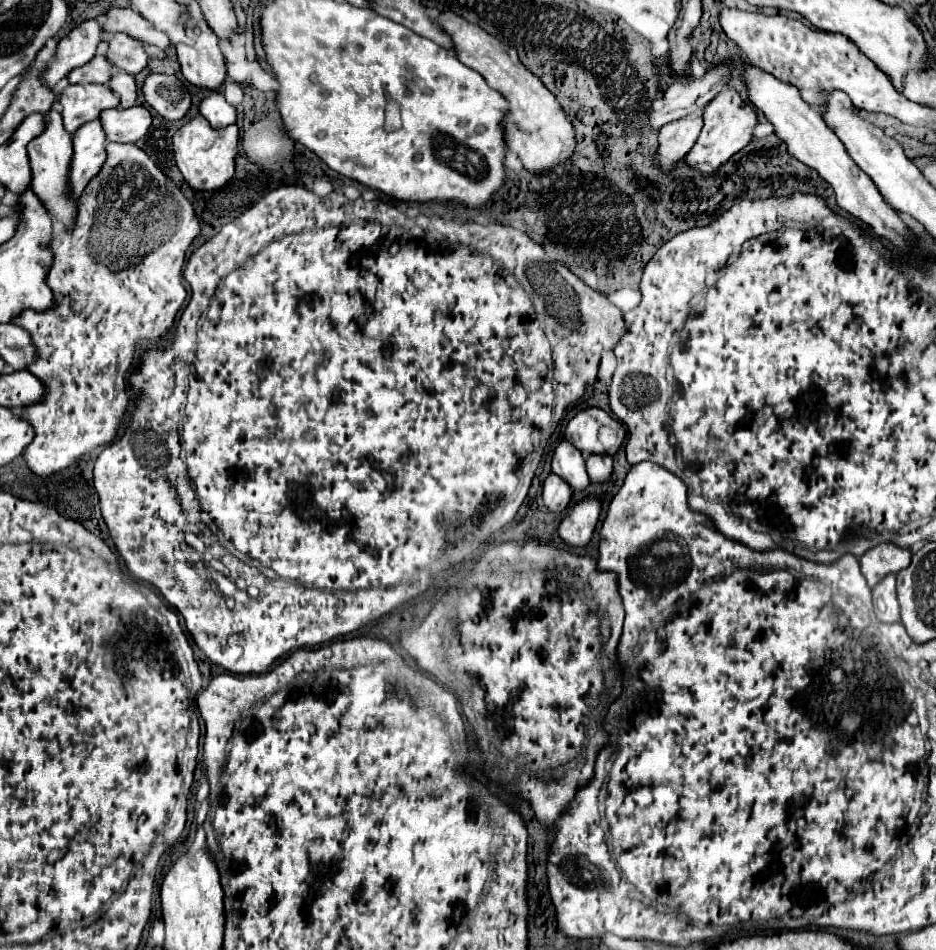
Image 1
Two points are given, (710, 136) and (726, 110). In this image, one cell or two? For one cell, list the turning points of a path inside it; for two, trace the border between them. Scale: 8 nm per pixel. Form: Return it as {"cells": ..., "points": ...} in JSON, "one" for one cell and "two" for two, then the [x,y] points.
{"cells":"one","points":[[721,127]]}

